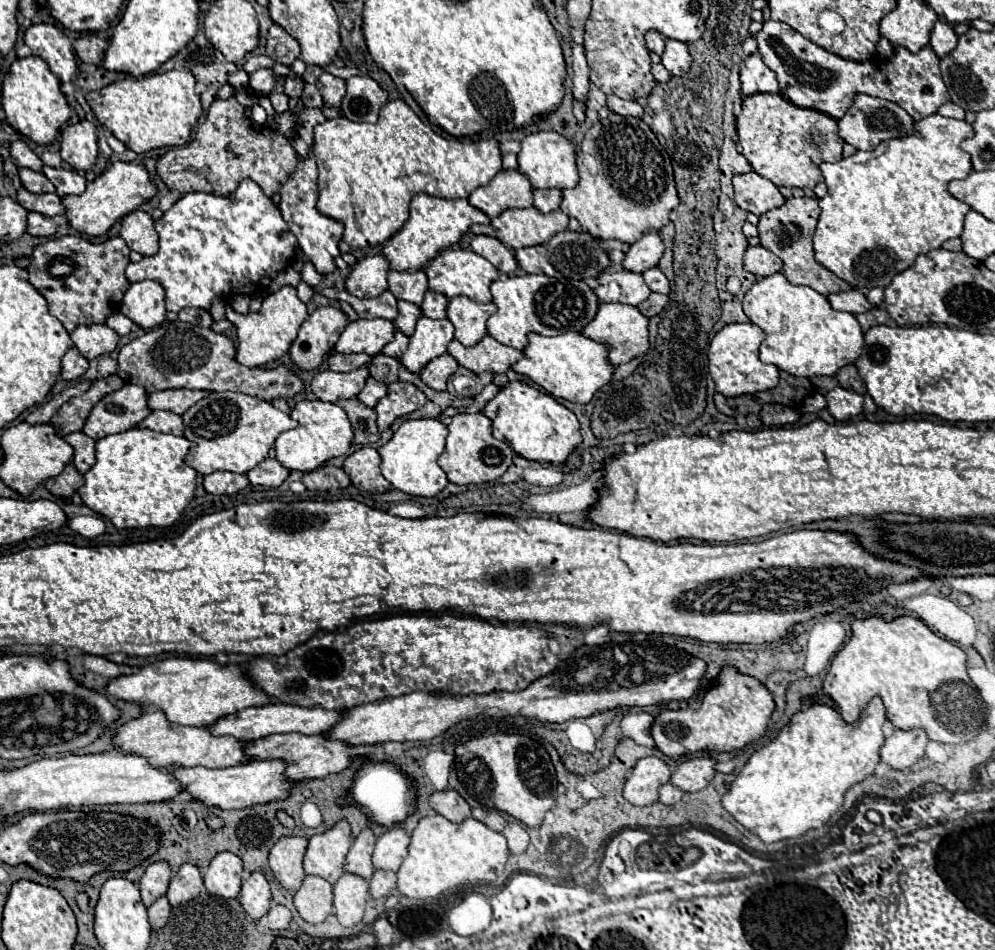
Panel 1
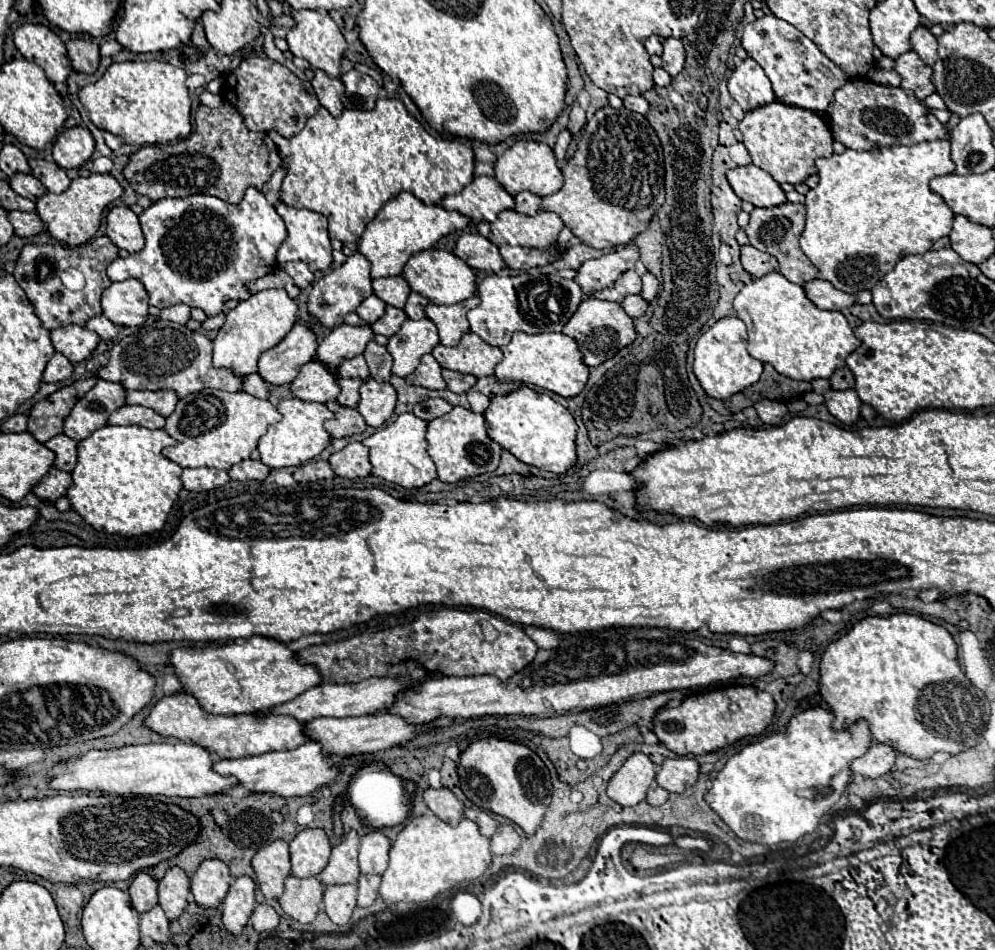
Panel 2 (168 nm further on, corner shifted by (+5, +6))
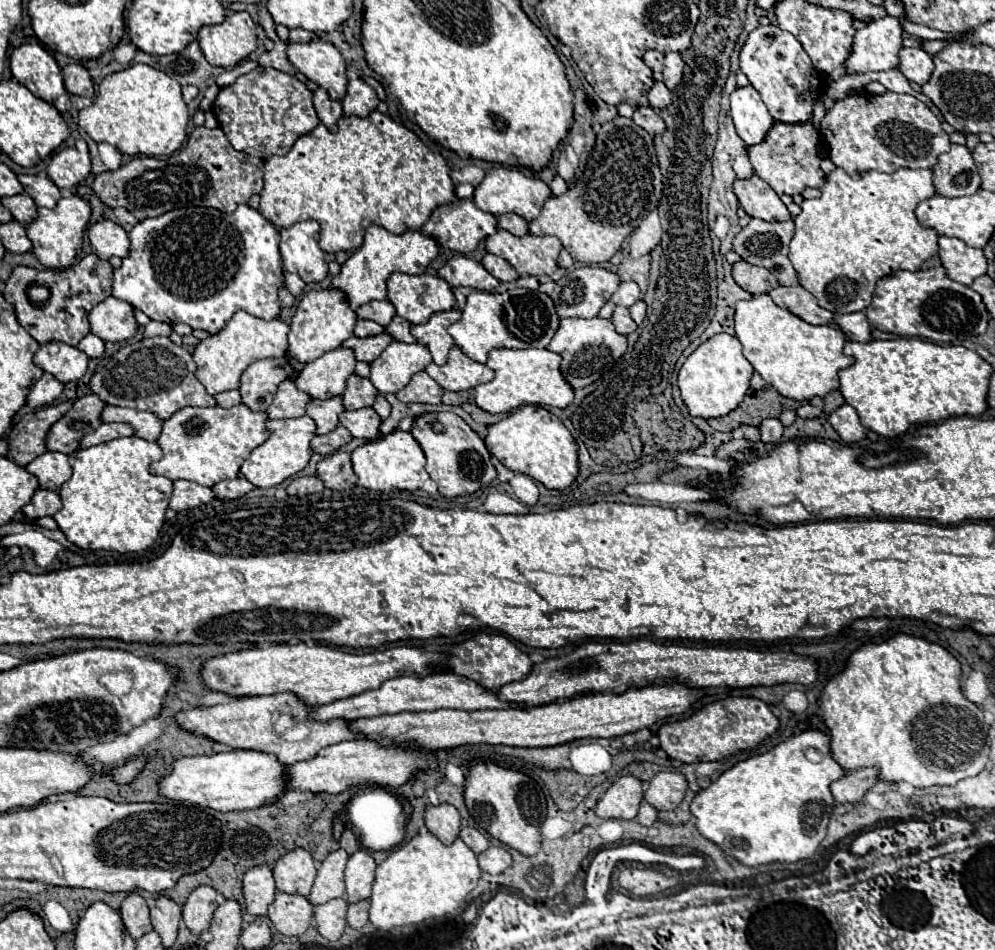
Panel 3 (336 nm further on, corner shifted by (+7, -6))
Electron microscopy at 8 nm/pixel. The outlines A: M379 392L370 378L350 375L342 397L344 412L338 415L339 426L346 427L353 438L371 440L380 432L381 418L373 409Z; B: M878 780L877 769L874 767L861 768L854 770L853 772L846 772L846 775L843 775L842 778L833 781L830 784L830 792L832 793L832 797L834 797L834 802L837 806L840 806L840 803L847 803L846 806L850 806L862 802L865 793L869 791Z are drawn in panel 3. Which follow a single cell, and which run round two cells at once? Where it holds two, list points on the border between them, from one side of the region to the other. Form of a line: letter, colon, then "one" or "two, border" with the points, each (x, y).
A: two, border (372, 407), (366, 406), (355, 410), (344, 410)
B: one

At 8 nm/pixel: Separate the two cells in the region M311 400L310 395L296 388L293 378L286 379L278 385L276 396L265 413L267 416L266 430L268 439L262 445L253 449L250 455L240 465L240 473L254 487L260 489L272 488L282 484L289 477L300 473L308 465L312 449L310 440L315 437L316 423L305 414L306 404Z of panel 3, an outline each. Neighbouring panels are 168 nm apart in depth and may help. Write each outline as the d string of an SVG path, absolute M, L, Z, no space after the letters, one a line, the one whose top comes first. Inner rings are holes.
M292 377L286 379L278 385L276 396L265 411L267 420L302 417L310 400L310 395L296 388Z
M305 414L298 418L267 420L266 430L269 433L268 439L250 452L250 455L241 463L239 472L255 488L268 490L268 488L275 489L308 465L313 455L310 440L315 437L316 423Z

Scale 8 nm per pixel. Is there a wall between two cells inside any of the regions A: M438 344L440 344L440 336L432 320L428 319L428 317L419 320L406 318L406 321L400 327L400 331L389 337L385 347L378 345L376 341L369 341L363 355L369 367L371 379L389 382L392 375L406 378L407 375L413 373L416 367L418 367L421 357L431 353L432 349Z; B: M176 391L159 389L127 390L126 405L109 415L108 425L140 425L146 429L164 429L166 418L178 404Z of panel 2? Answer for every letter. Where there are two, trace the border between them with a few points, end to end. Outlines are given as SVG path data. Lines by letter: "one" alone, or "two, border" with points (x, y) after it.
A: two, border (385, 346), (392, 359), (391, 372), (393, 374)
B: two, border (127, 404), (148, 406), (167, 417)

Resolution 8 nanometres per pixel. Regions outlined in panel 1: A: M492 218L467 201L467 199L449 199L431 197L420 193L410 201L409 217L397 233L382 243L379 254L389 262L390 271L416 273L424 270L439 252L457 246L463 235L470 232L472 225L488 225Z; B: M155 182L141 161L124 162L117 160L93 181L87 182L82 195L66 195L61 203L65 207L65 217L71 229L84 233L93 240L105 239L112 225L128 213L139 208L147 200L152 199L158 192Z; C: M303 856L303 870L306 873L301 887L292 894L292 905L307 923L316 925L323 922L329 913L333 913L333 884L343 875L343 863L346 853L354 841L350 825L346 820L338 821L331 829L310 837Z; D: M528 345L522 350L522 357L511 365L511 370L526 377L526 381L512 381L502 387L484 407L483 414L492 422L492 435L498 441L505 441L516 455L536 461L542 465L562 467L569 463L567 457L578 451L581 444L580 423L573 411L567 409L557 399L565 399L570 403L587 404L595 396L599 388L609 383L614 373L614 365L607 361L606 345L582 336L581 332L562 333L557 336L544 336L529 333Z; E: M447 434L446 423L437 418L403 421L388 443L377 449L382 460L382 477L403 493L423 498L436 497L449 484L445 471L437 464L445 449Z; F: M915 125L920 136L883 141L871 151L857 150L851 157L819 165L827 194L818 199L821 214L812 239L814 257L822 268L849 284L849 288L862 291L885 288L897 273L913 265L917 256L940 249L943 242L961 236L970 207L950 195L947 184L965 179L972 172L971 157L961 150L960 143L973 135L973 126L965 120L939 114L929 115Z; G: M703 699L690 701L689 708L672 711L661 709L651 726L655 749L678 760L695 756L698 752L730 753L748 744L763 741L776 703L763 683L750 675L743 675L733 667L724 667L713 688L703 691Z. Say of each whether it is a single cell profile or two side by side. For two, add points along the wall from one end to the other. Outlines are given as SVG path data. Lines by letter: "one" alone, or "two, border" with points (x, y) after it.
A: one
B: one
C: two, border (306, 875), (321, 876), (332, 885)
D: two, border (526, 381), (528, 380), (541, 387), (557, 398)
E: one
F: one
G: one

